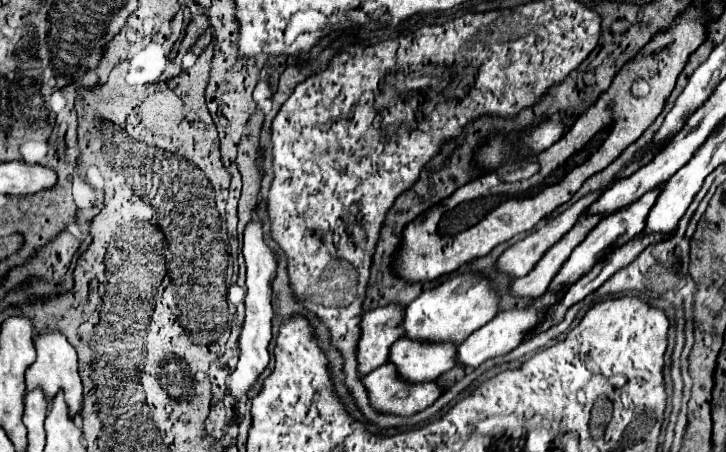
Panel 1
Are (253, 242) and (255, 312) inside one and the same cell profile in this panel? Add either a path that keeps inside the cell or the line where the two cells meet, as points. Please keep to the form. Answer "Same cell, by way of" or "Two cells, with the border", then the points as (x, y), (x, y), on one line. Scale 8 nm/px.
Same cell, by way of (257, 298)

